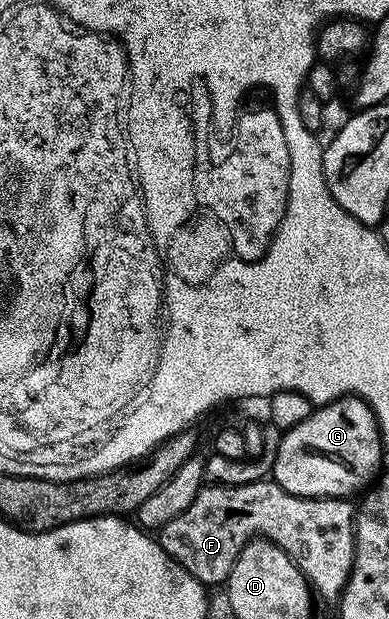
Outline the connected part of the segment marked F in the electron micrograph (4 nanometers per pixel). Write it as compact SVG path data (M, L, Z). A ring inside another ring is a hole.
M270 478L231 488L203 486L200 494L196 494L196 502L192 502L192 506L188 506L188 510L184 510L184 514L169 520L157 533L156 539L180 567L188 570L188 574L192 574L201 584L207 586L221 585L228 579L238 553L249 540L258 537L271 540L273 544L280 546L294 559L298 569L306 575L311 587L317 593L319 591L324 597L334 600L341 595L345 588L351 566L354 565L355 511L355 505L349 499L293 496L290 492L285 492Z

